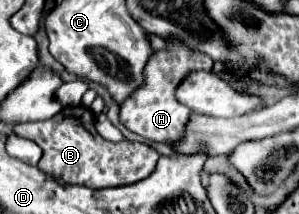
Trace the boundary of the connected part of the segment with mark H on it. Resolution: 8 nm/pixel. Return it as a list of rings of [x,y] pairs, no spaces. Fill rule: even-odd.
[[[165,38],[165,50],[153,52],[151,60],[147,60],[147,68],[143,70],[143,88],[119,104],[121,124],[143,138],[171,146],[171,140],[179,140],[179,136],[183,136],[183,124],[187,124],[187,116],[191,116],[191,110],[175,100],[175,86],[191,70],[211,70],[211,66],[213,60],[203,56],[203,52],[195,52],[193,48],[183,46],[181,40]]]

